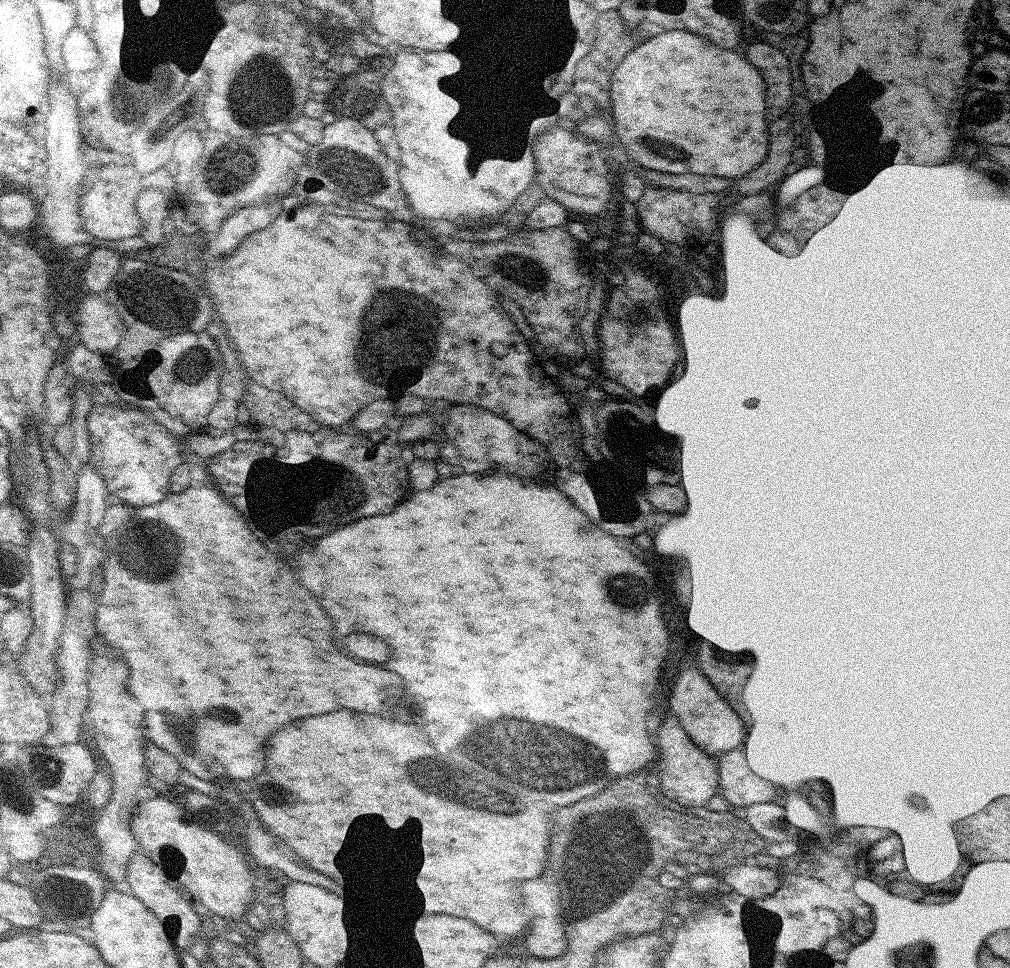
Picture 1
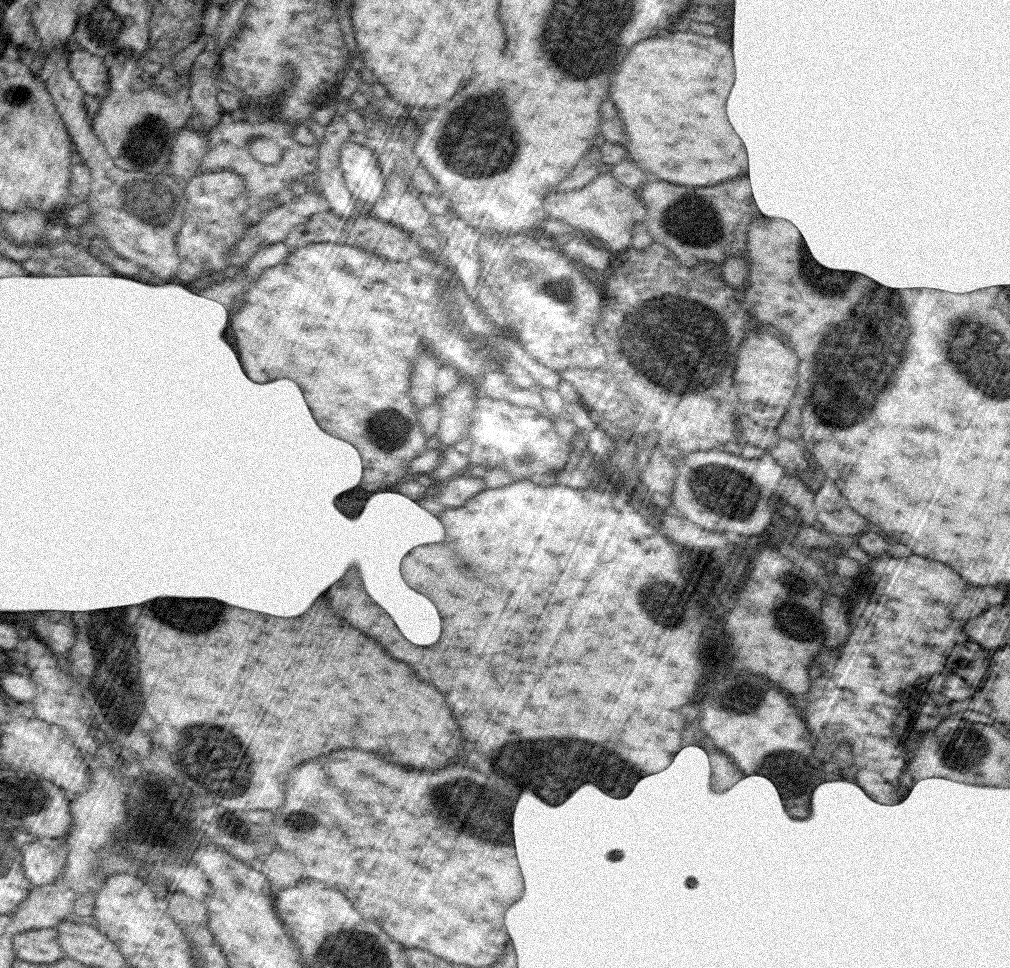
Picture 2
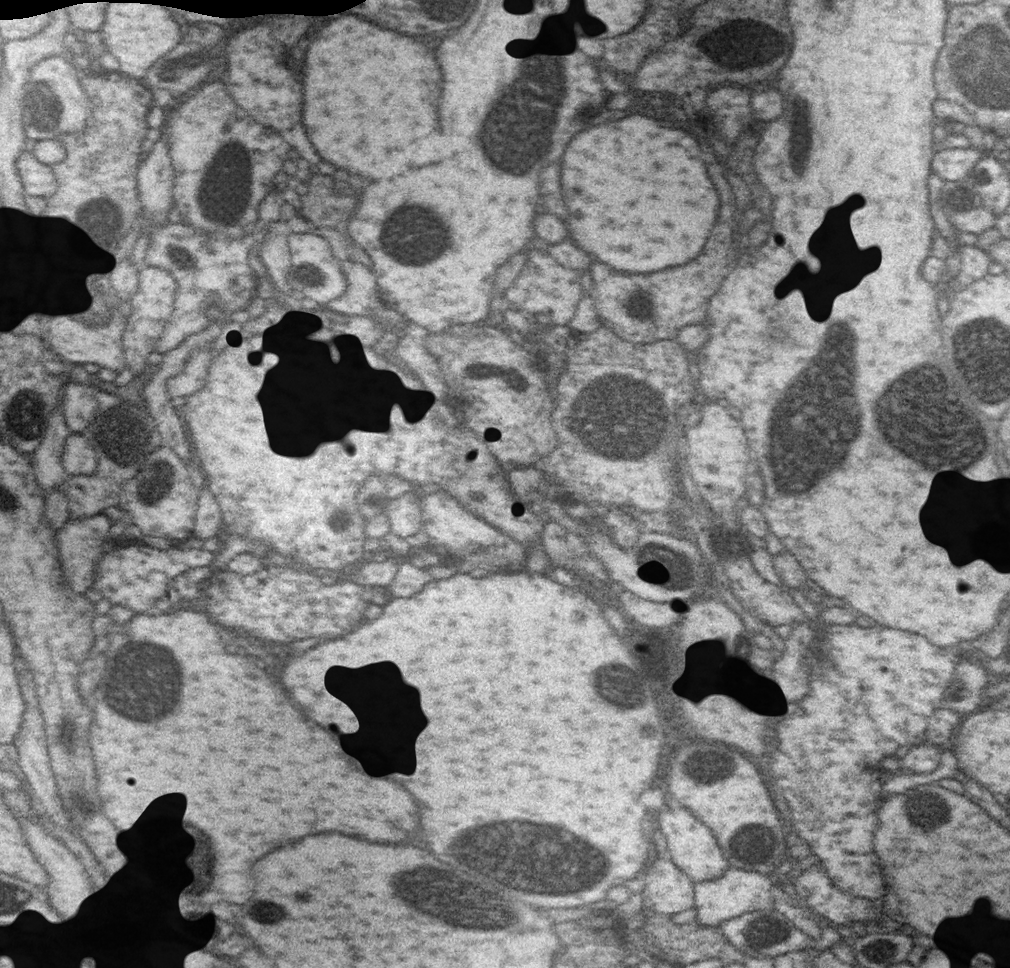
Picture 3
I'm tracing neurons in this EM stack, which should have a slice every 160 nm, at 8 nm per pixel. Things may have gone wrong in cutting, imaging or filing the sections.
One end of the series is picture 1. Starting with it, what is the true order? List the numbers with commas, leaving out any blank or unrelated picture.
1, 3, 2

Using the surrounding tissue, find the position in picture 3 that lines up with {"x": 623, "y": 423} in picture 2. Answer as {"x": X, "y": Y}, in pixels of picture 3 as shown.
{"x": 577, "y": 504}

